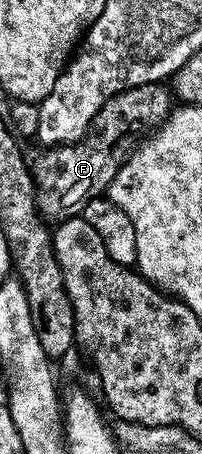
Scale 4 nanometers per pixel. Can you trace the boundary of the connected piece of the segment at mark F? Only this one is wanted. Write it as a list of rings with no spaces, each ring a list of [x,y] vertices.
[[[160,83],[129,88],[112,96],[98,110],[89,123],[88,134],[80,140],[46,147],[45,153],[31,164],[33,184],[37,187],[37,209],[42,217],[49,222],[60,221],[76,209],[73,208],[76,204],[81,206],[90,198],[100,197],[130,153],[169,119],[169,100],[170,89]]]

